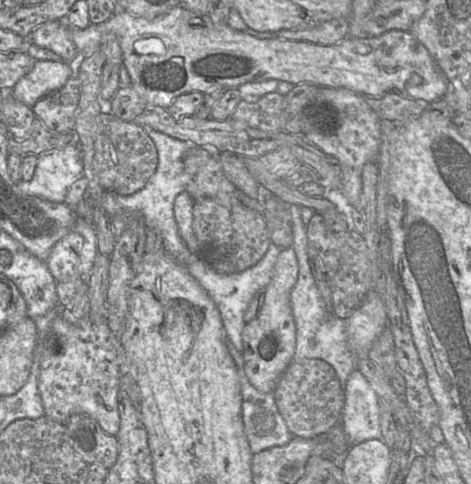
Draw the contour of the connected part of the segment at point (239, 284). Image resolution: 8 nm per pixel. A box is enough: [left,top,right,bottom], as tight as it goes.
[182,243,281,353]

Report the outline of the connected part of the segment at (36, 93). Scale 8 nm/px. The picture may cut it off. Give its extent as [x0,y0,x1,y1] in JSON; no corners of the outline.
[9,60,77,107]

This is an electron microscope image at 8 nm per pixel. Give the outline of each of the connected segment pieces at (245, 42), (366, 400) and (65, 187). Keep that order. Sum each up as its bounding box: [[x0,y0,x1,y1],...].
[[70,5,450,109],[340,369,383,446],[19,142,82,203]]

